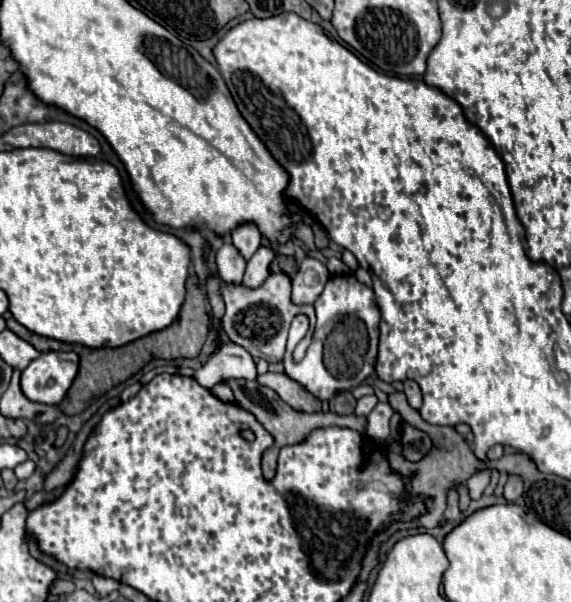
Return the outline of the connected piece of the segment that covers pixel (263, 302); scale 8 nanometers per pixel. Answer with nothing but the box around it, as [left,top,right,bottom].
[222,273,298,363]

